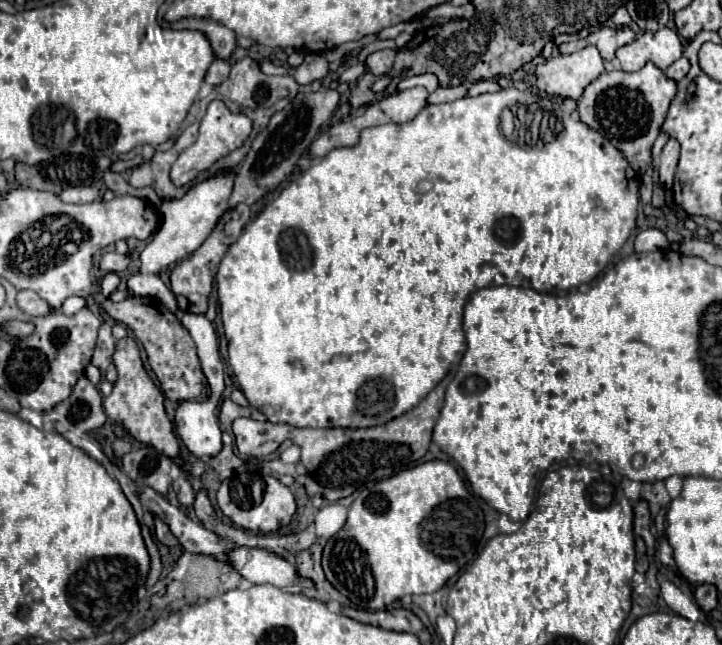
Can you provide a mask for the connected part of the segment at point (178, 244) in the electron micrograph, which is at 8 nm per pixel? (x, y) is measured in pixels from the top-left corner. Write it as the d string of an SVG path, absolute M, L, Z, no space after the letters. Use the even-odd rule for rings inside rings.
M222 172L220 176L214 176L206 182L200 182L192 186L182 198L178 200L164 200L160 206L160 226L152 238L152 242L140 252L140 260L144 260L144 266L128 278L128 292L132 296L152 296L158 298L170 312L176 312L176 298L172 290L162 282L160 270L188 258L200 244L208 238L212 228L216 226L218 218L228 210L228 198L232 192L234 176L232 172Z

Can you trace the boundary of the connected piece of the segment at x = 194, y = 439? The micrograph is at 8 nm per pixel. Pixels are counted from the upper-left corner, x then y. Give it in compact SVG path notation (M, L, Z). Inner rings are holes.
M212 400L180 402L176 410L176 434L196 458L212 458L222 450L222 430L214 410Z

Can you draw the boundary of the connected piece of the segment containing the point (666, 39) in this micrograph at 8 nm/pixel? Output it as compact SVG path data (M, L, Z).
M670 28L658 32L644 32L632 44L626 44L616 52L616 60L622 72L636 72L648 60L660 70L666 70L682 56L682 42L678 34Z

